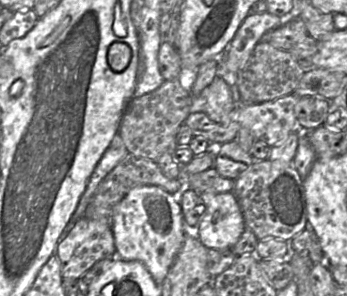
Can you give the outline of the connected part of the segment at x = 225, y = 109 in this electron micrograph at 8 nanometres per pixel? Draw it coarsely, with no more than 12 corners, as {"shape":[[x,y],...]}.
{"shape":[[215,76],[203,90],[203,112],[229,123],[236,104],[230,86]]}

